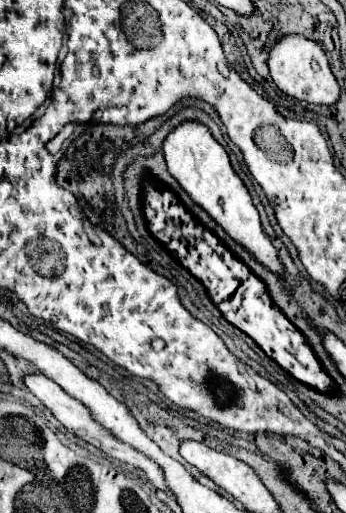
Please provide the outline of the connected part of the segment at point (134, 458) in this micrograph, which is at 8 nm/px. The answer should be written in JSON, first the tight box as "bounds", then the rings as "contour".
{"bounds":[24,373,166,491],"contour":[[[32,373],[32,375],[24,375],[24,385],[26,385],[26,387],[52,411],[52,415],[54,415],[70,433],[74,433],[78,439],[82,439],[82,441],[86,441],[86,443],[90,443],[90,445],[102,449],[106,455],[110,455],[110,457],[114,457],[114,459],[118,459],[118,461],[124,461],[124,463],[128,463],[128,465],[132,465],[132,467],[142,469],[142,471],[146,473],[146,477],[150,479],[150,483],[154,483],[158,489],[166,491],[166,483],[164,483],[162,471],[160,471],[160,467],[158,467],[154,461],[150,461],[150,459],[148,459],[146,455],[142,455],[140,451],[136,451],[136,449],[132,449],[132,447],[120,443],[116,437],[112,437],[108,431],[104,431],[104,429],[90,417],[90,411],[88,411],[80,401],[72,399],[70,395],[66,395],[54,381],[50,381],[48,377],[44,377],[44,375],[40,375],[40,373]]]}

